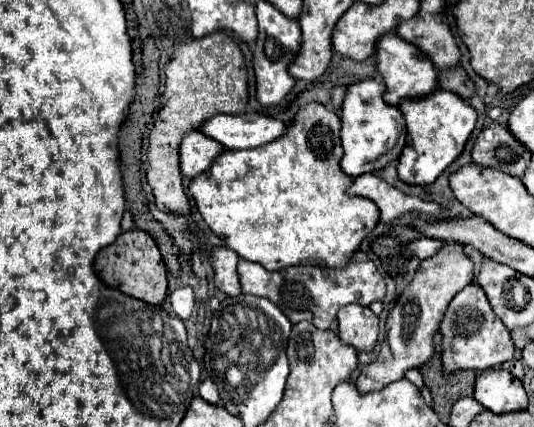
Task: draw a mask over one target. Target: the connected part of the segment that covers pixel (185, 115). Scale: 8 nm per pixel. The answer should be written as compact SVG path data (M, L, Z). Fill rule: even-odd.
M216 31L202 39L192 39L188 43L182 43L174 49L174 59L166 65L166 91L162 95L162 111L158 113L158 121L154 123L154 129L150 133L150 149L148 149L148 185L152 187L152 193L156 197L156 207L166 213L190 217L190 203L182 187L182 171L180 171L180 141L190 131L200 131L200 127L208 121L208 117L214 115L240 115L248 107L248 81L246 73L242 71L244 57L240 47L222 31Z

